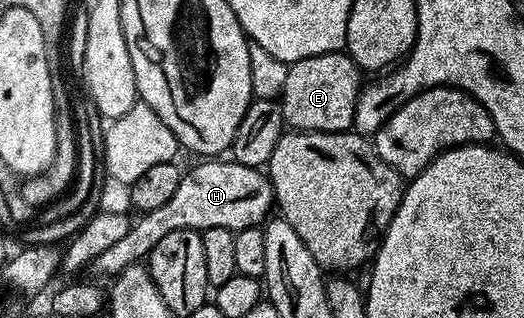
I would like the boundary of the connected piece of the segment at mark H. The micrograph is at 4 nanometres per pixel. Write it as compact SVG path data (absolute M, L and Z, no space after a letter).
M233 158L204 159L196 168L188 172L186 169L182 173L173 198L169 198L165 206L142 213L138 217L140 220L136 219L114 246L109 246L109 250L101 250L93 262L93 268L106 278L114 278L130 264L146 261L153 246L157 246L157 242L161 242L161 238L173 230L227 228L237 233L243 228L262 225L268 219L267 211L272 211L272 208L271 182L260 169L239 164Z

